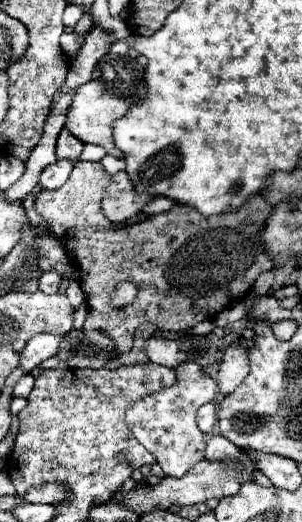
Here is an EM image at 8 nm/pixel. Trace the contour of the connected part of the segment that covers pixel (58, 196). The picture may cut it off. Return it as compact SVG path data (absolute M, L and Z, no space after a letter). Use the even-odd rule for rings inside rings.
M78 161L62 187L38 193L36 211L50 225L52 235L62 243L66 241L68 233L76 237L76 265L86 273L82 277L82 291L86 295L86 303L90 305L82 329L102 331L114 343L114 359L122 357L132 349L134 333L140 325L150 323L156 325L160 331L184 331L200 321L214 319L226 305L248 293L248 289L254 285L260 273L272 269L272 261L264 255L264 247L258 237L266 217L270 215L270 203L266 203L262 195L250 195L242 207L238 207L236 211L228 211L224 215L204 217L190 205L176 205L170 211L152 215L140 223L114 225L104 217L100 207L108 183L110 175L102 169L102 163ZM122 281L134 283L138 293L130 305L114 307L112 295L116 291L116 285Z

